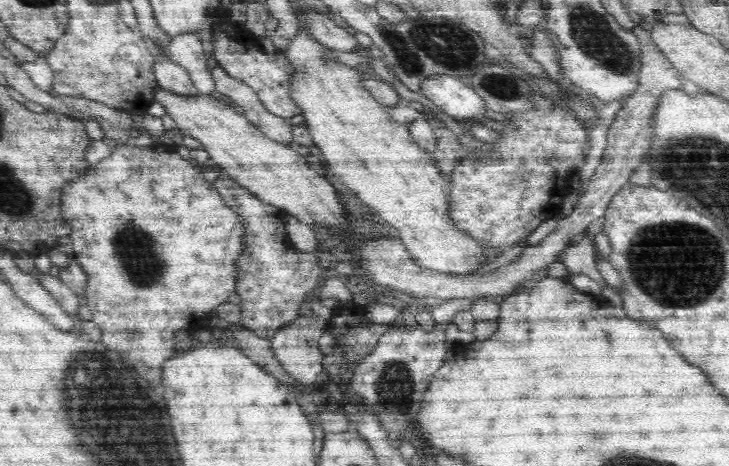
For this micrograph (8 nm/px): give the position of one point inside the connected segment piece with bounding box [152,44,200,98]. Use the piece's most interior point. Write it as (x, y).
(170, 76)

